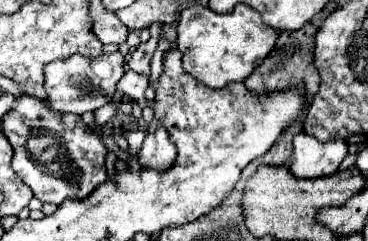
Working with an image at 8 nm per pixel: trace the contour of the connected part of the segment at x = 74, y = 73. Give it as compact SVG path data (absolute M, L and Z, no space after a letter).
M120 51L116 53L104 53L100 57L84 57L84 55L70 55L68 59L52 61L44 67L44 89L48 93L50 109L60 113L76 113L82 115L86 111L96 111L98 107L106 105L114 91L116 83L124 75L124 55Z

